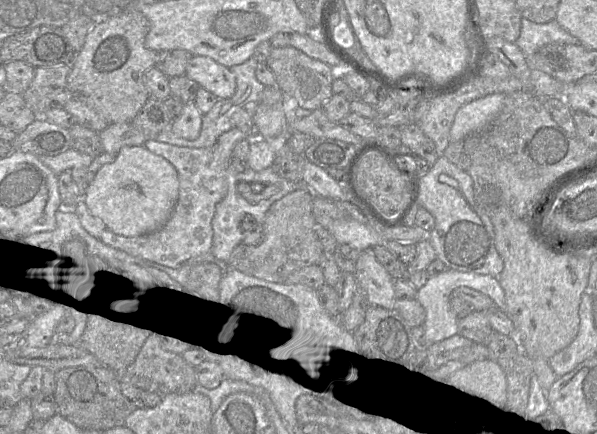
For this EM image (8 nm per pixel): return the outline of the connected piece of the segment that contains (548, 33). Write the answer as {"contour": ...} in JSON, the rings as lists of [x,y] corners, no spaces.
{"contour":[[[524,17],[521,19],[521,31],[515,43],[526,57],[551,43],[580,44],[579,40],[563,29],[555,19],[548,23],[535,23]]]}

